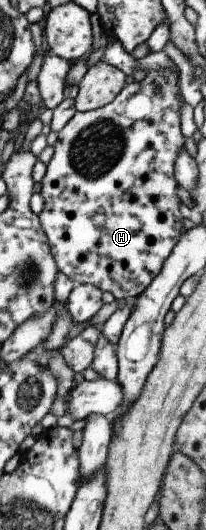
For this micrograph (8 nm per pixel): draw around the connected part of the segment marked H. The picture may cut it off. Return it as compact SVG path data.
M165 68L165 70L146 70L145 76L139 82L126 84L121 88L119 94L105 106L87 111L75 111L71 120L57 132L57 140L52 145L53 154L45 166L44 176L40 180L39 194L43 198L43 210L37 214L41 230L45 233L51 256L53 256L58 272L65 274L74 284L89 283L102 292L109 292L114 300L125 300L141 294L148 284L157 276L165 258L169 256L175 242L181 236L183 217L179 212L179 198L177 198L177 181L173 174L173 164L181 148L183 147L184 136L180 131L178 70Z

